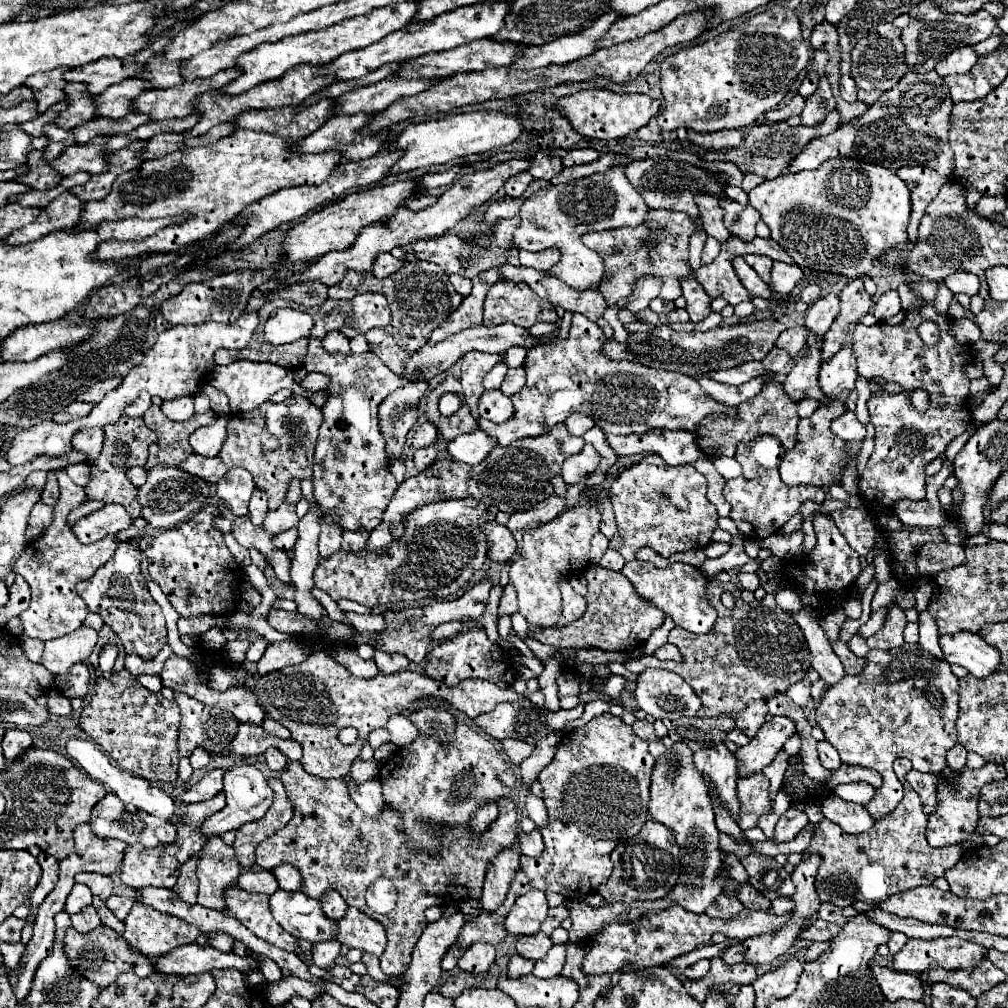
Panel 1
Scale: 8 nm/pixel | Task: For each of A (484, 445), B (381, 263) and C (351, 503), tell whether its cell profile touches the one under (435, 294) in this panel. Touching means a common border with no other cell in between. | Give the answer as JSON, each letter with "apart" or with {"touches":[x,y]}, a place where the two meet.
{"A":"apart","B":{"touches":[387,274]},"C":{"touches":[383,362]}}

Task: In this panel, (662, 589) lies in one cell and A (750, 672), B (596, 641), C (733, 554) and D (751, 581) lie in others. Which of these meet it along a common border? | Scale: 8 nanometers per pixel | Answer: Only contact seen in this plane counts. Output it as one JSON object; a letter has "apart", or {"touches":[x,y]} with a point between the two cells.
{"A":{"touches":[709,605]},"B":{"touches":[642,595]},"C":{"touches":[704,573]},"D":"apart"}

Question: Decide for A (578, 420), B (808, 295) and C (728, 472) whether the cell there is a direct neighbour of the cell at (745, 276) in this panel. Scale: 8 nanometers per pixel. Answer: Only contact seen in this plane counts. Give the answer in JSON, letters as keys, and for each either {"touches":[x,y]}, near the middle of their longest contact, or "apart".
{"A":"apart","B":"apart","C":"apart"}

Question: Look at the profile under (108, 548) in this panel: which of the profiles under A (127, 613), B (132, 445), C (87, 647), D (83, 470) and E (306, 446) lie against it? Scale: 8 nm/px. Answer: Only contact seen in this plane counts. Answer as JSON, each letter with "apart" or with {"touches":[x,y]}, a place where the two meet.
{"A":{"touches":[90,577]},"B":{"touches":[85,493]},"C":{"touches":[65,634]},"D":{"touches":[71,480]},"E":"apart"}

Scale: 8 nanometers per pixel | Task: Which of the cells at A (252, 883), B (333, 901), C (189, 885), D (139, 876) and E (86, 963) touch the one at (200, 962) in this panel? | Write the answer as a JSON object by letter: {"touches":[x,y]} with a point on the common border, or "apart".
{"A":"apart","B":"apart","C":"apart","D":"apart","E":{"touches":[150,963]}}

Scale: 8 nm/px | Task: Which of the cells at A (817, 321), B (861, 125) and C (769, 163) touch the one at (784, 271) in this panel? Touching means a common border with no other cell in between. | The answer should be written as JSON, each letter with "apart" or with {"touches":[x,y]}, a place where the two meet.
{"A":"apart","B":"apart","C":"apart"}

